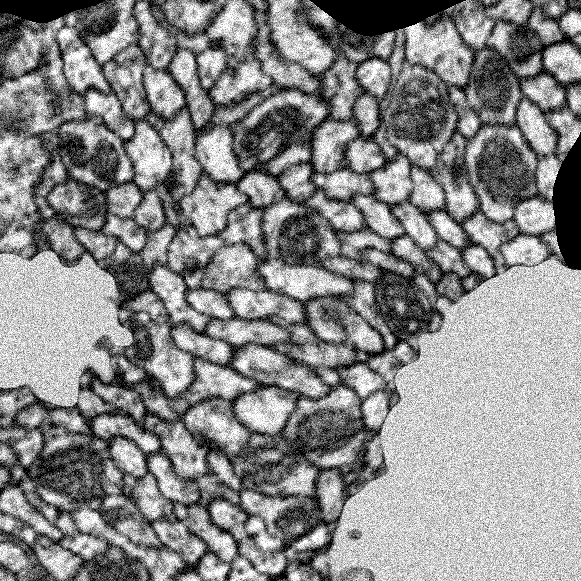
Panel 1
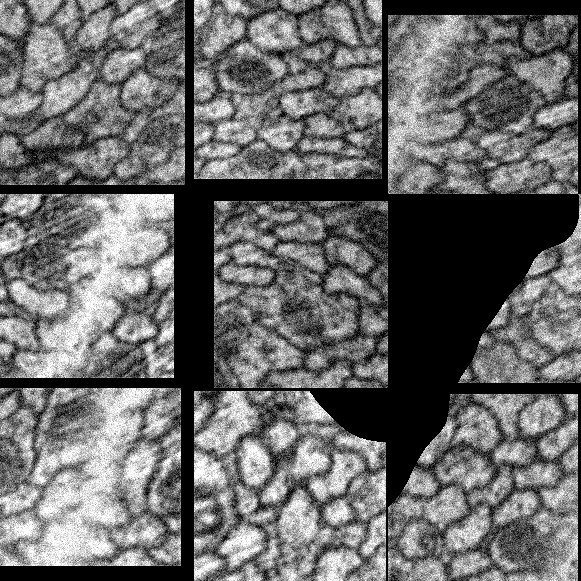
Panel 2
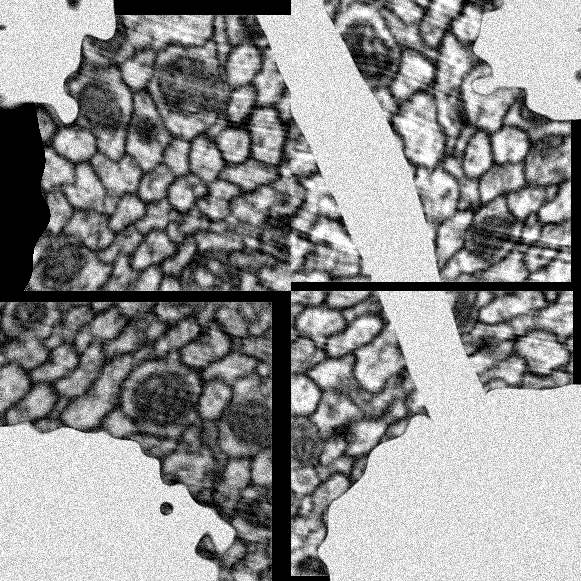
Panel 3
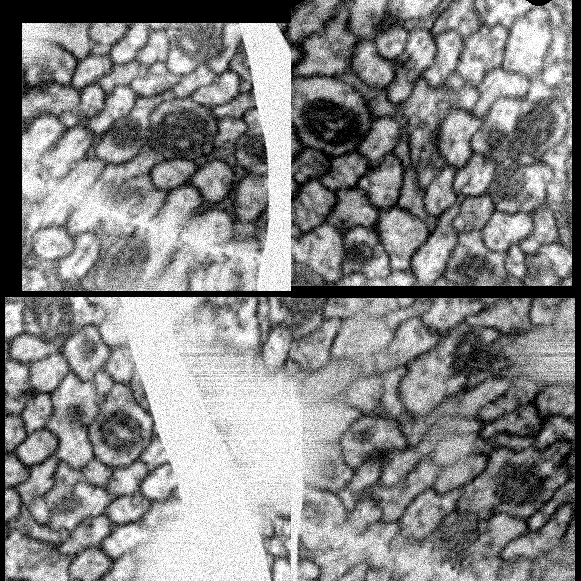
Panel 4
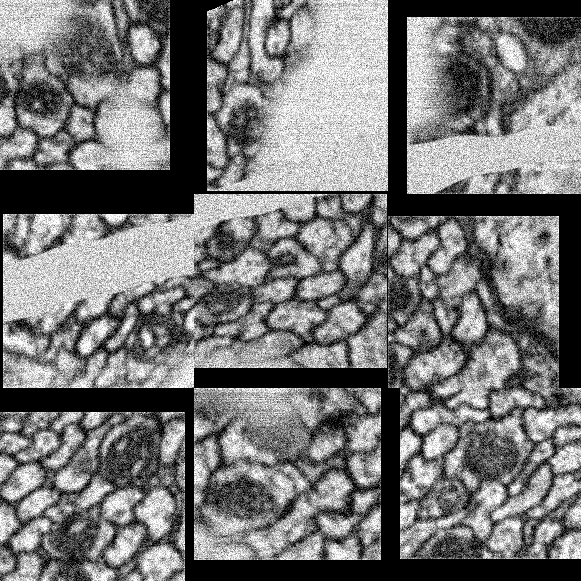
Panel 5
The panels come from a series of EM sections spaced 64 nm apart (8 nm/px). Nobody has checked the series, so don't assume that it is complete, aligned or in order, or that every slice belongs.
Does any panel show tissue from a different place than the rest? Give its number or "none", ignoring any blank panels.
none

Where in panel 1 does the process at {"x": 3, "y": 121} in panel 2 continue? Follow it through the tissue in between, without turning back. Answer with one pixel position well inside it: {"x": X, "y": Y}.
{"x": 170, "y": 286}

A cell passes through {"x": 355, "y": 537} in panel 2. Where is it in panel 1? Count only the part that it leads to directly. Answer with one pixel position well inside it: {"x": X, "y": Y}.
{"x": 179, "y": 136}

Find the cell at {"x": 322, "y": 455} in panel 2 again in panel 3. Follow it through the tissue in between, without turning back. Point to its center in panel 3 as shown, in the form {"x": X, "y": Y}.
{"x": 448, "y": 2}

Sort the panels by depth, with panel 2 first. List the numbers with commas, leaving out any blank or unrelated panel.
2, 4, 5, 3, 1

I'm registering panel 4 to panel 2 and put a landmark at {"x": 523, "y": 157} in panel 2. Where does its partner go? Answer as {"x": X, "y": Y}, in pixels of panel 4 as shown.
{"x": 328, "y": 356}

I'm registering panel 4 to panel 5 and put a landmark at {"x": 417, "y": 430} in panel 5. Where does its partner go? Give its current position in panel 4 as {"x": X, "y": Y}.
{"x": 436, "y": 463}

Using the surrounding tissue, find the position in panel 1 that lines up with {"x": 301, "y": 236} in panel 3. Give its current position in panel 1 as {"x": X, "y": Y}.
{"x": 262, "y": 258}

